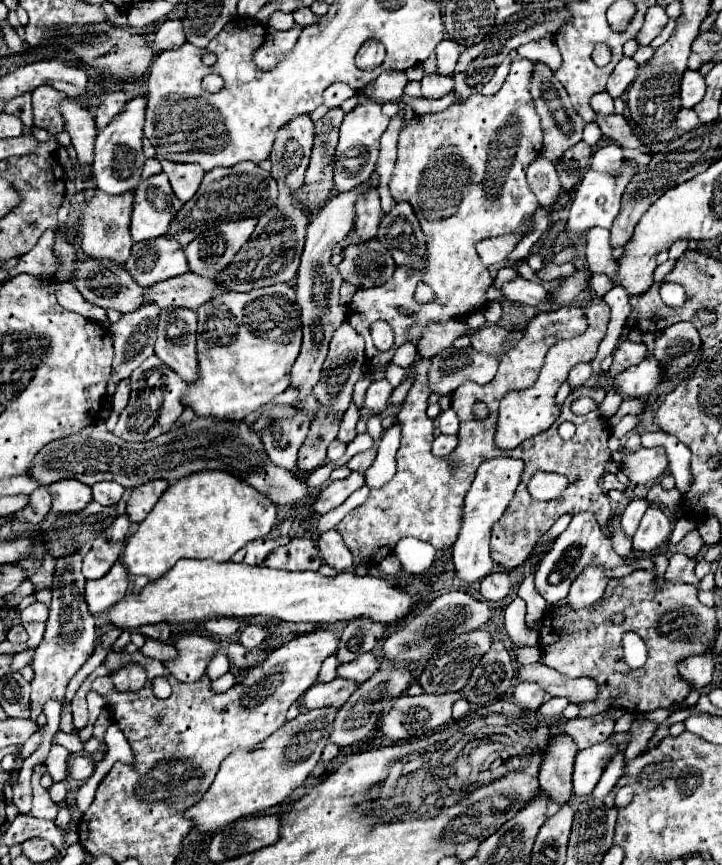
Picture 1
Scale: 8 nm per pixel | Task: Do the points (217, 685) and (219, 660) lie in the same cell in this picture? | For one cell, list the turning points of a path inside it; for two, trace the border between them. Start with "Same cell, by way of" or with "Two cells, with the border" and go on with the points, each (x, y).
Two cells, with the border (211, 679), (220, 678), (220, 676), (224, 676), (226, 672), (232, 670)

